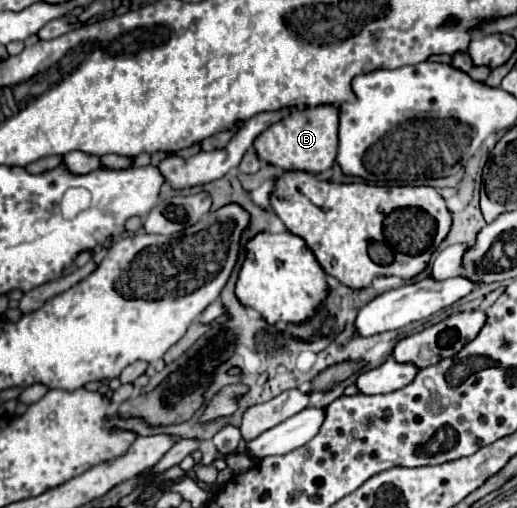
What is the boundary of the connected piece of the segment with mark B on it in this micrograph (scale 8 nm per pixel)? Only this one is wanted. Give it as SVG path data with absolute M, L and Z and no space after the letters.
M316 106L292 110L284 120L266 128L256 140L254 148L260 160L266 160L282 170L304 170L304 172L324 172L336 164L338 152L338 108L336 106Z

